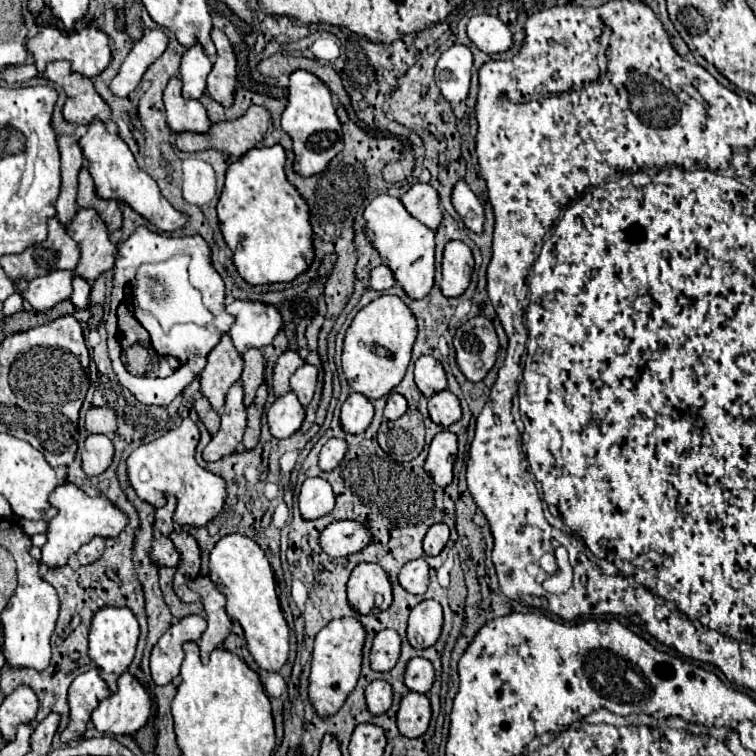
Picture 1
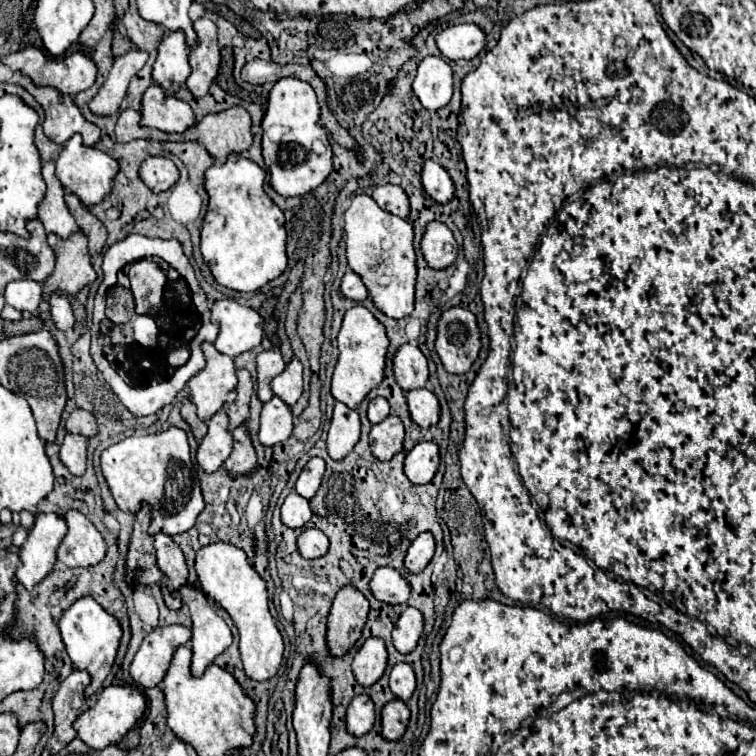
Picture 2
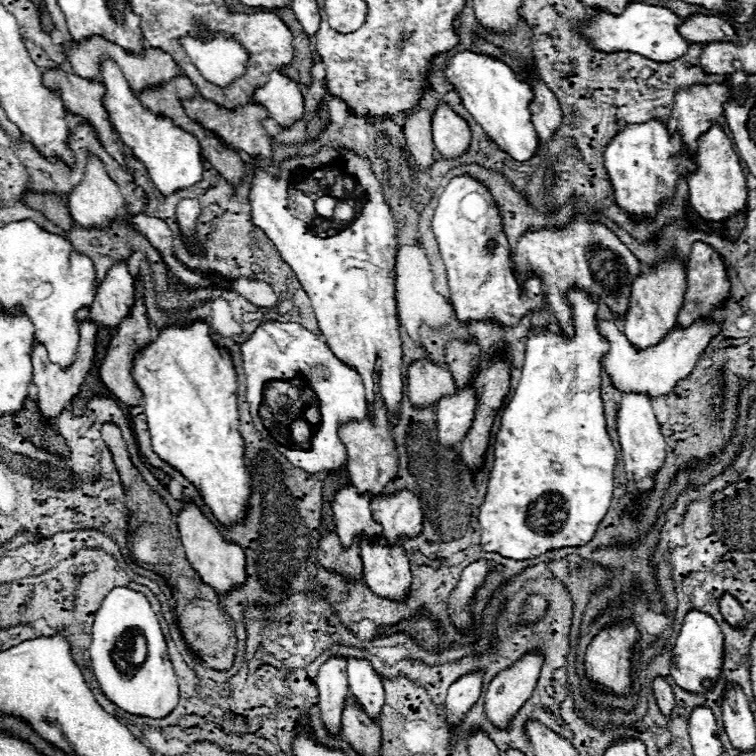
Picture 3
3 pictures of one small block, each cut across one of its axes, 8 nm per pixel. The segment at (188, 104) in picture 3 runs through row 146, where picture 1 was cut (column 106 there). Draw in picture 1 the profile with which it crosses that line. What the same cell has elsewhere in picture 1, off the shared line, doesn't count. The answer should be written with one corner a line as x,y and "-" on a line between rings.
80,208
74,220
66,226
66,232
80,246
80,260
74,268
74,276
94,282
102,272
114,266
116,246
108,238
106,224
92,208

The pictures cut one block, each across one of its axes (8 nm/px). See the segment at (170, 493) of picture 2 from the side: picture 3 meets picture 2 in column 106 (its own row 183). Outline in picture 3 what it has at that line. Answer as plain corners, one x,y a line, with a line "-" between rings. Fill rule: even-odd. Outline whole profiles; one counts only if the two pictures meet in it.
462,174
448,182
434,210
432,232
438,240
440,254
446,266
450,288
448,300
460,322
492,318
510,326
518,324
526,310
541,310
545,307
541,280
538,277
530,278
524,290
520,288
514,264
510,260
510,246
502,228
500,210
494,204
492,194
480,180
472,178
470,174
-
530,299
533,306
528,306

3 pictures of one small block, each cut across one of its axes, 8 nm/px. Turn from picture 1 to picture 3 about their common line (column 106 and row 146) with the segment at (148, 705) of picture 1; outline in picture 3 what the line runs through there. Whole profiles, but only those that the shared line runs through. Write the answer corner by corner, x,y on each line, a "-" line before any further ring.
714,124
706,134
700,136
698,152
696,152
696,170
686,174
686,182
688,182
692,208
708,222
720,222
744,210
748,198
746,176
742,172
740,158
734,150
732,140
718,124

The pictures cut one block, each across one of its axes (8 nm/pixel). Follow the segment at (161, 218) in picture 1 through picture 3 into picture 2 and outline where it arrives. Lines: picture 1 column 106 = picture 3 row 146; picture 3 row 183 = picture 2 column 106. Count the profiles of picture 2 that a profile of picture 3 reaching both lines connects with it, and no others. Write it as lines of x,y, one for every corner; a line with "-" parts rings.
74,134
74,136
64,144
64,150
60,152
60,156
58,156
58,160
56,160
56,176
60,178
60,182
64,184
66,190
74,192
74,194
82,200
84,206
92,206
92,204
102,202
102,200
112,192
114,178
116,178
118,172
120,172
118,160
112,158
110,154
98,150
98,148
84,146
80,134

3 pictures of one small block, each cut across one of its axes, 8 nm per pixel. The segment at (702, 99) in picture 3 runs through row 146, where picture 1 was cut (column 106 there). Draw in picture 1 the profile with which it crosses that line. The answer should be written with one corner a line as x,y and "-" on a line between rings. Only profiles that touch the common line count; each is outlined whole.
90,668
88,672
74,678
68,690
68,706
70,706
70,724
60,734
62,742
72,742
82,738
86,724
90,720
90,712
98,706
102,698
108,698
110,690
102,680
98,668

